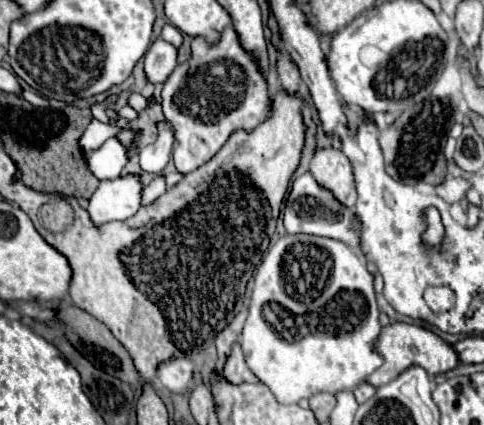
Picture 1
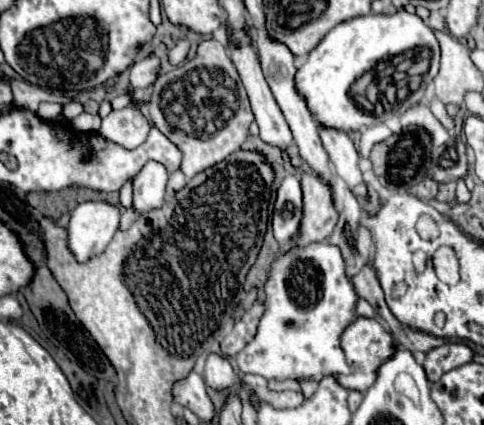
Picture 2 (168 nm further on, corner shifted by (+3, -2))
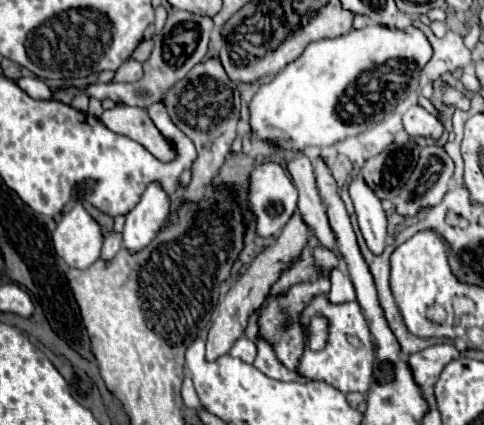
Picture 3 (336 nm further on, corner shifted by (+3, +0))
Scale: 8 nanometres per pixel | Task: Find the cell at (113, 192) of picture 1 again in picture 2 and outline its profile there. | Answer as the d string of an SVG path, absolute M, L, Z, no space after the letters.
M105 200L81 202L69 220L69 248L79 262L101 254L113 234L119 230L121 210Z

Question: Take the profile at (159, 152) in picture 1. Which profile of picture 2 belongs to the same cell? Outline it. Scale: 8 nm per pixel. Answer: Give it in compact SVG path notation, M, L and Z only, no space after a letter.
M149 160L133 178L133 208L137 212L147 212L163 206L167 178L167 168L161 162Z

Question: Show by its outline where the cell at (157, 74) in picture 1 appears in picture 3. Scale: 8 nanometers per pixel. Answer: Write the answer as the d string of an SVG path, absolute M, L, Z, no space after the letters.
M129 58L115 70L115 76L113 76L111 82L127 84L127 82L137 82L139 78L141 78L141 62Z

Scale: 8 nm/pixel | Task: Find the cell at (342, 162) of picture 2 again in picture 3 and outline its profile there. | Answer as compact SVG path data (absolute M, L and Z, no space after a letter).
M361 176L349 182L349 194L367 248L375 256L383 254L387 246L387 216L381 208L381 200L377 200L375 192L365 184L365 180L361 180Z

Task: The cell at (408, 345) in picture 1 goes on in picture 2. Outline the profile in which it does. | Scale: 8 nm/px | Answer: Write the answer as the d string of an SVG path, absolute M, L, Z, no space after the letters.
M357 318L357 322L353 326L349 326L349 330L345 330L345 334L341 336L341 348L345 350L347 362L353 368L351 374L337 378L345 388L349 390L361 390L365 392L369 386L373 386L373 382L377 380L377 368L381 364L385 364L389 358L393 358L395 354L395 340L389 334L389 330L373 320L373 318Z

